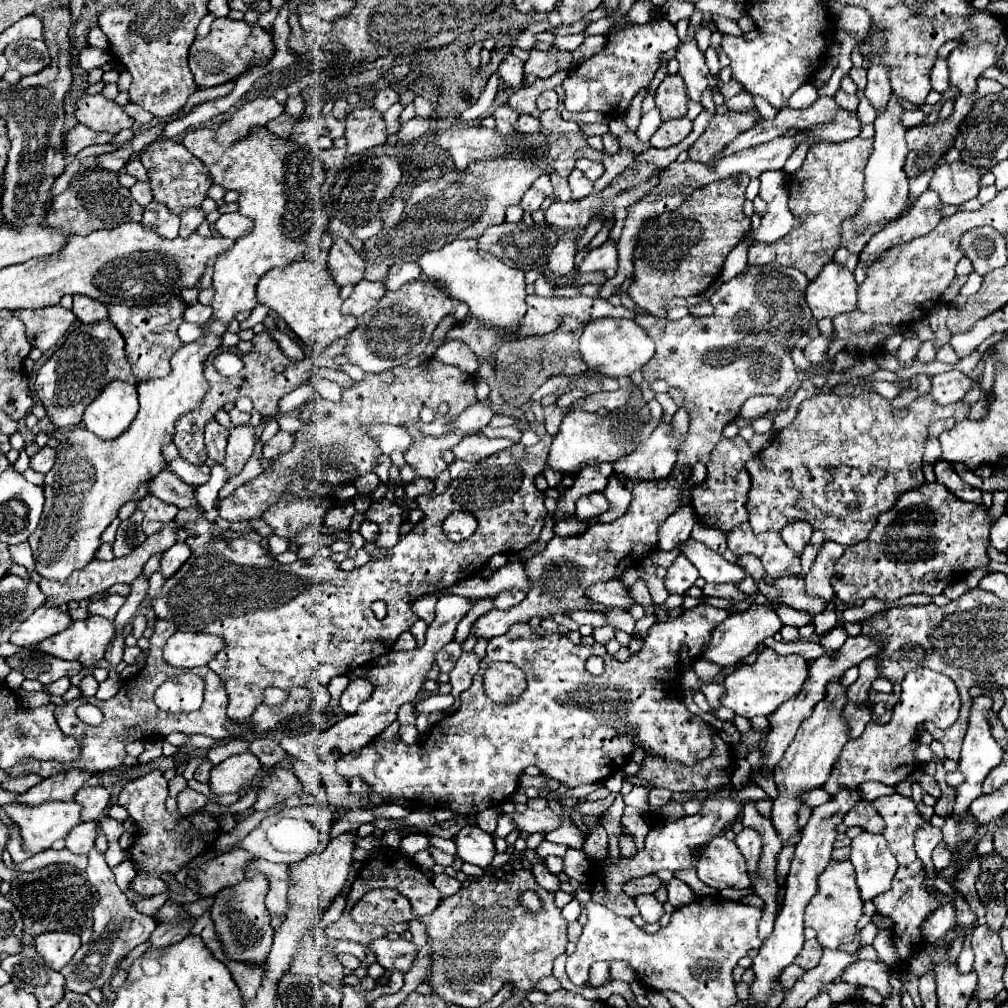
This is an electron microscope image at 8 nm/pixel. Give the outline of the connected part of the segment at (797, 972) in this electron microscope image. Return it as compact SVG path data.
M792 963L792 965L788 965L788 967L782 971L782 975L780 975L780 983L782 983L784 989L792 989L794 983L796 983L802 975L804 975L804 969Z

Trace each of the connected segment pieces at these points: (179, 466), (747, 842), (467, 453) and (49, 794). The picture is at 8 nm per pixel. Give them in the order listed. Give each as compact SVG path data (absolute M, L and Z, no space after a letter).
M182 457L170 461L168 467L170 467L172 473L176 473L178 477L182 477L182 481L186 481L190 485L196 485L196 487L202 485L202 483L206 483L210 479L210 467L194 467L192 463L184 461Z
M744 827L744 831L736 837L736 845L740 849L740 853L746 857L748 873L756 873L758 871L758 857L760 857L760 849L762 849L762 839L754 829Z
M466 435L458 447L454 447L454 455L456 459L464 459L464 461L482 461L502 449L508 449L514 441L512 439L488 439L486 435Z
M78 769L52 775L48 779L42 779L38 785L28 789L26 793L18 795L16 803L32 807L32 805L48 803L48 801L70 801L70 799L74 799L76 791L80 787L84 787L88 777L92 777L92 773L78 771Z

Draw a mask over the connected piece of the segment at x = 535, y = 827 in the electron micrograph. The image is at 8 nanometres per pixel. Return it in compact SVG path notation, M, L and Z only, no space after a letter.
M548 807L544 811L532 811L532 809L526 809L524 813L514 811L510 817L514 819L518 831L526 833L540 833L540 831L548 833L560 825L560 817L554 815Z

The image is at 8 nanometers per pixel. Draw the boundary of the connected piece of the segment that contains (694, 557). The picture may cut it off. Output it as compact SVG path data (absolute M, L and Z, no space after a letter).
M688 539L688 541L680 543L680 553L686 555L696 565L696 569L700 571L700 577L706 583L734 583L734 585L740 585L740 581L746 577L742 567L738 567L734 563L728 563L722 555L714 553L712 549L708 549L706 545L702 545L694 539Z

